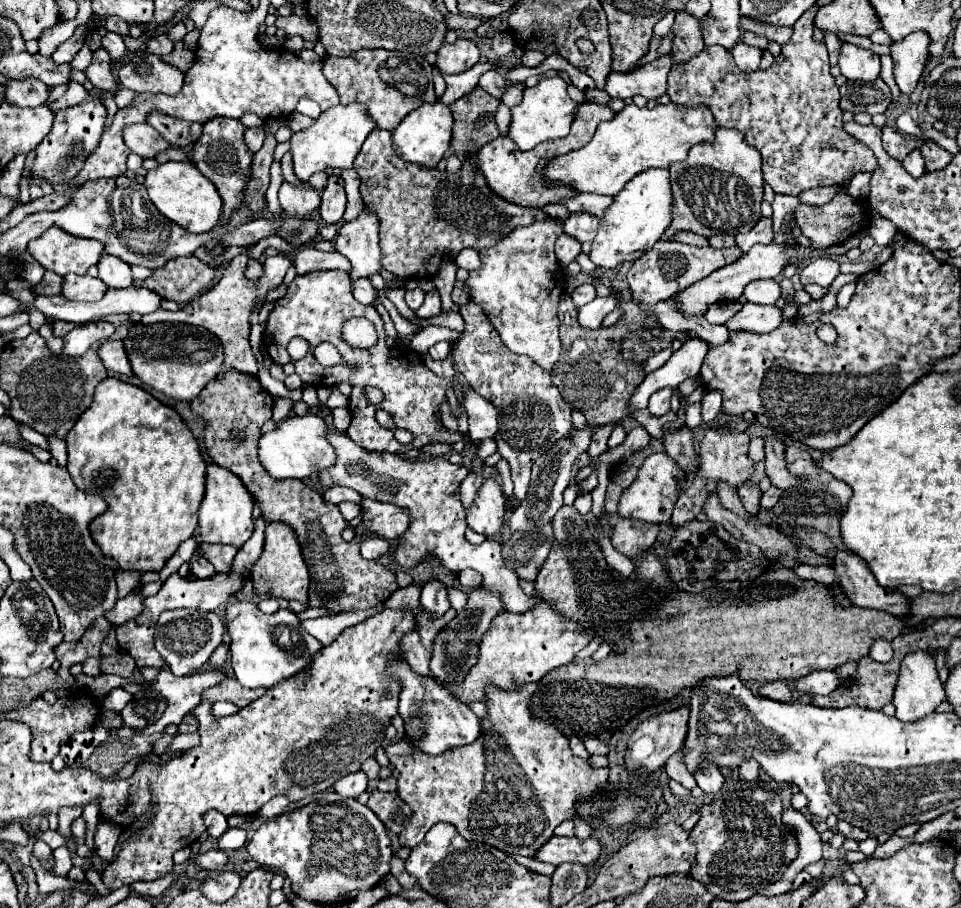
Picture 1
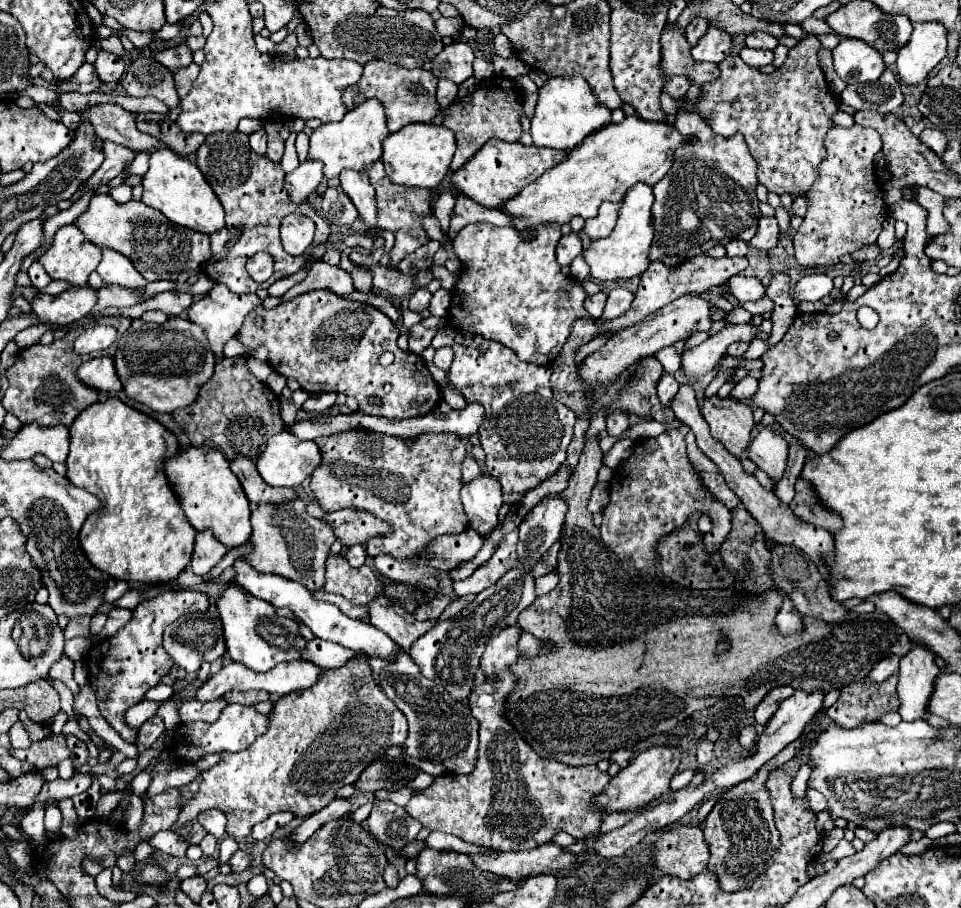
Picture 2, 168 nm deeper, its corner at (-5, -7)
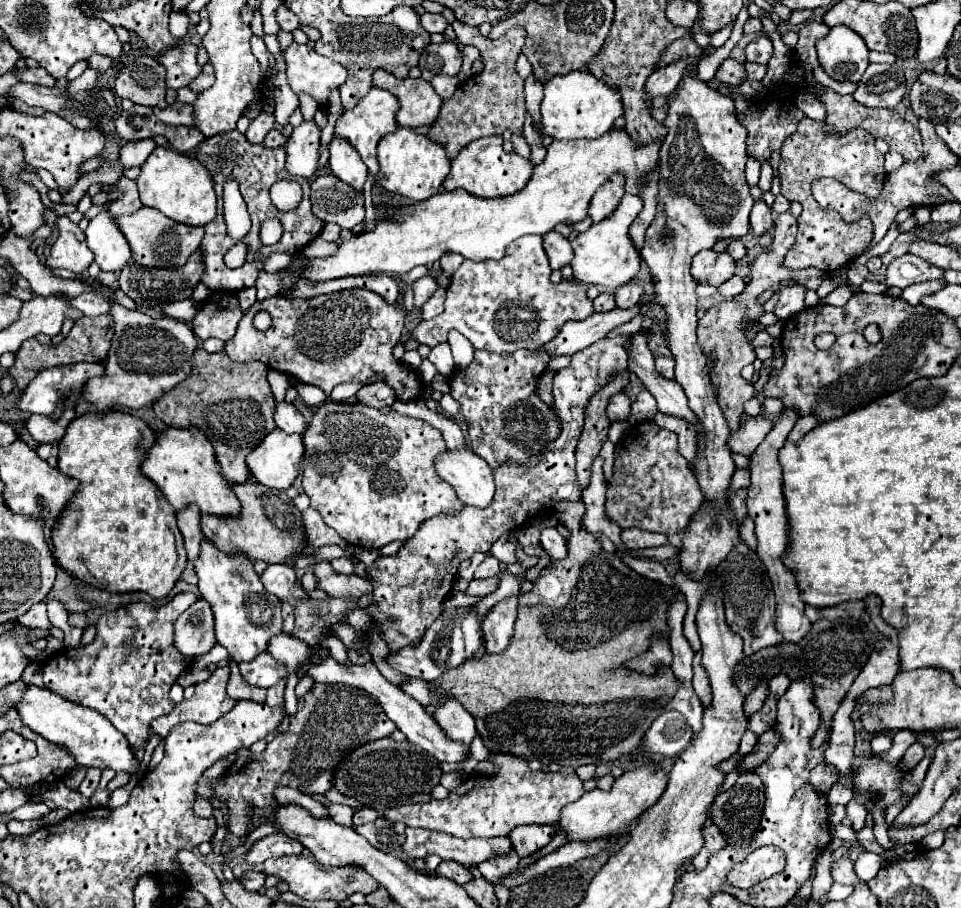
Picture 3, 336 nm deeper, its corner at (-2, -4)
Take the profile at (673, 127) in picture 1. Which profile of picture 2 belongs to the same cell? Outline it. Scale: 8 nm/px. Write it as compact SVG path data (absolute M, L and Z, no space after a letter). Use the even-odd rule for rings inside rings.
M635 115L625 117L621 123L611 123L593 133L583 145L575 147L563 163L551 167L541 179L527 185L503 211L515 217L515 229L521 231L521 235L527 235L527 229L541 223L569 223L573 215L581 215L583 219L595 217L603 201L619 203L625 191L637 181L655 185L663 179L673 165L675 149L689 141L691 139L667 121L645 121Z

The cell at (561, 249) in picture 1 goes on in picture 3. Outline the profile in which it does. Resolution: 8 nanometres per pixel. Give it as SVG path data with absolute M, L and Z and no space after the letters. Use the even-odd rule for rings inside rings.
M548 232L544 236L544 250L546 250L546 256L548 256L552 270L560 270L562 266L570 264L572 254L574 254L568 238L560 236L558 232Z

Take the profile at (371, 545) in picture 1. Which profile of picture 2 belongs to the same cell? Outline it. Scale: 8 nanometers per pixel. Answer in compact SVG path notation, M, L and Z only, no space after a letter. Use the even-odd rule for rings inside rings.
M353 545L345 553L345 557L349 559L349 565L353 565L353 567L359 567L359 565L363 565L367 561L367 553L365 553L365 549L361 545Z

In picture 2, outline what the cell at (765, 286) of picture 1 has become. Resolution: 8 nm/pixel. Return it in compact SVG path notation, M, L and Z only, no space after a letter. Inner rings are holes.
M733 277L729 279L729 287L733 297L737 297L741 303L745 301L759 301L761 297L765 297L765 287L759 279L755 277Z

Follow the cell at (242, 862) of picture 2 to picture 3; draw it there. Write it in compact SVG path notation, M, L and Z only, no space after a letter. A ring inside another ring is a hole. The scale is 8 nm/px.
M270 834L258 842L252 844L252 848L244 854L246 862L256 866L262 864L268 858L280 858L280 856L292 856L292 854L302 854L302 846L296 844L296 840L290 840L288 836L278 834Z

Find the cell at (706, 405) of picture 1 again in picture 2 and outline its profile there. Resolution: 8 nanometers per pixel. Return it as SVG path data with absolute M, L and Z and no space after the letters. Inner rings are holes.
M745 377L745 379L741 379L735 387L733 387L733 391L731 391L731 399L735 399L735 401L745 401L745 399L749 399L753 393L757 391L757 379L753 379L753 377Z

